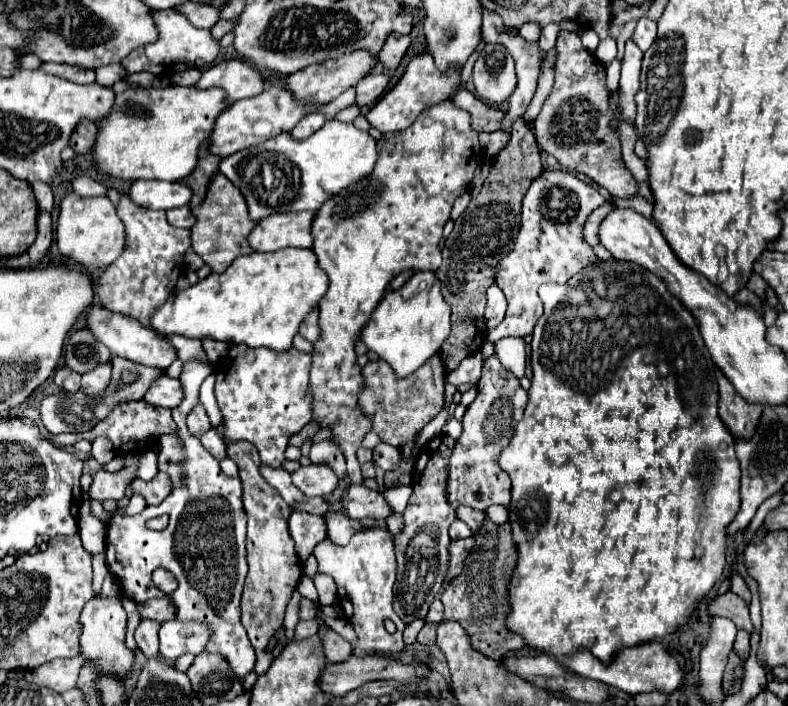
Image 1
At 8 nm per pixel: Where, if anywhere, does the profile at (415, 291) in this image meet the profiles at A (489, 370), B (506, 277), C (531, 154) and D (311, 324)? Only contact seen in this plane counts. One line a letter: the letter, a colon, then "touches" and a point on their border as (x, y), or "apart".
A: apart
B: apart
C: touches (448, 305)
D: apart

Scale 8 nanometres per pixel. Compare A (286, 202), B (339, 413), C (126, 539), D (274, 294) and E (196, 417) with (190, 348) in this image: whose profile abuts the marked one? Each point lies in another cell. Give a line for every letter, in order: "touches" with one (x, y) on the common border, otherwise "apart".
A: apart
B: apart
C: touches (197, 360)
D: touches (185, 337)
E: apart

